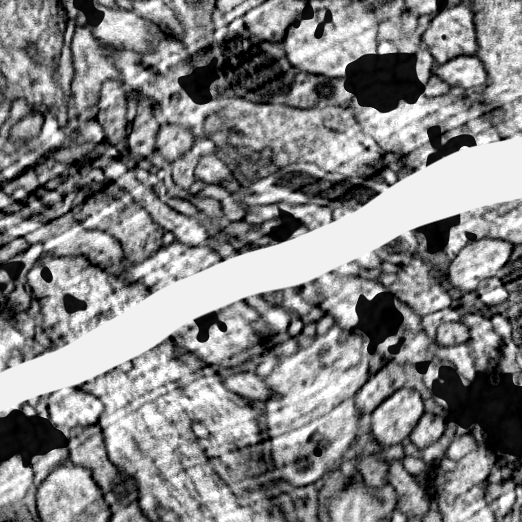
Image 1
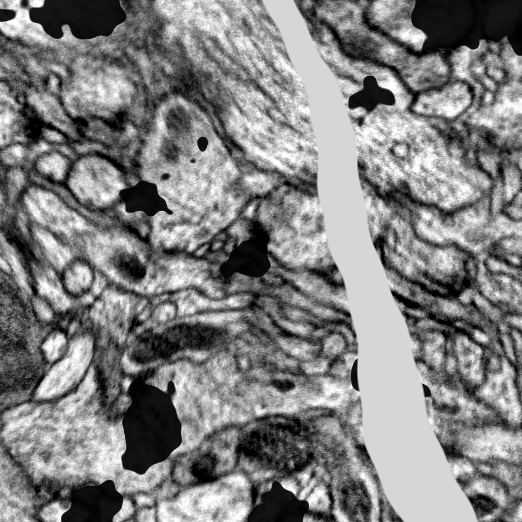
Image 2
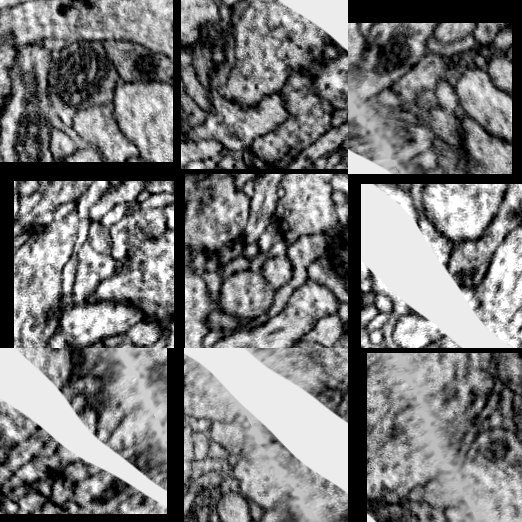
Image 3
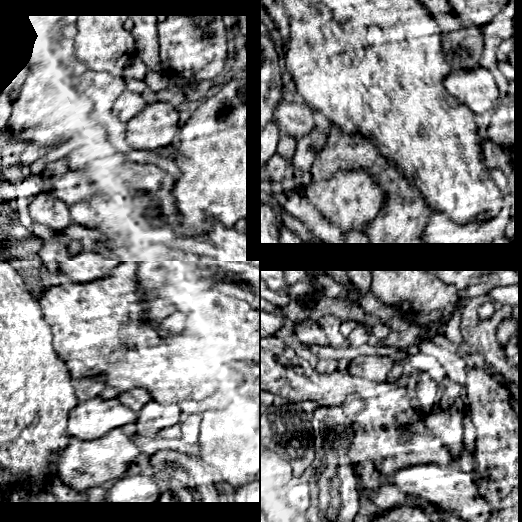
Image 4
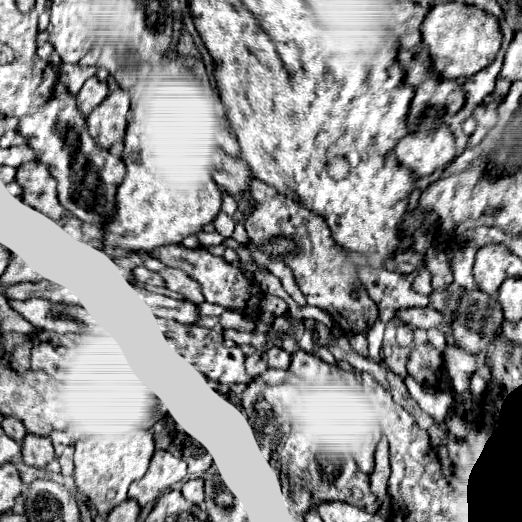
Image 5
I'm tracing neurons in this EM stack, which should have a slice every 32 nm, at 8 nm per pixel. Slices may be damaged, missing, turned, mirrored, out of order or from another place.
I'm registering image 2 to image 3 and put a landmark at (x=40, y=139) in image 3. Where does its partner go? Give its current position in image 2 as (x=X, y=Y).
(x=338, y=489)

